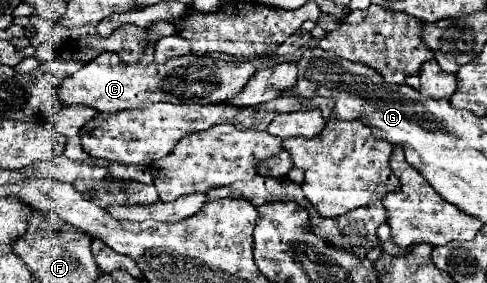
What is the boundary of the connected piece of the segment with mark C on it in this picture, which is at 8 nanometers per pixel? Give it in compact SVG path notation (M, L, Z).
M102 52L90 64L84 64L76 74L62 80L58 88L58 98L64 104L86 104L96 108L98 112L118 112L126 108L148 108L158 102L174 102L174 104L216 104L234 98L254 74L254 64L244 62L222 62L222 66L206 58L206 56L190 56L190 70L186 74L176 76L160 74L160 64L124 64L116 52Z

